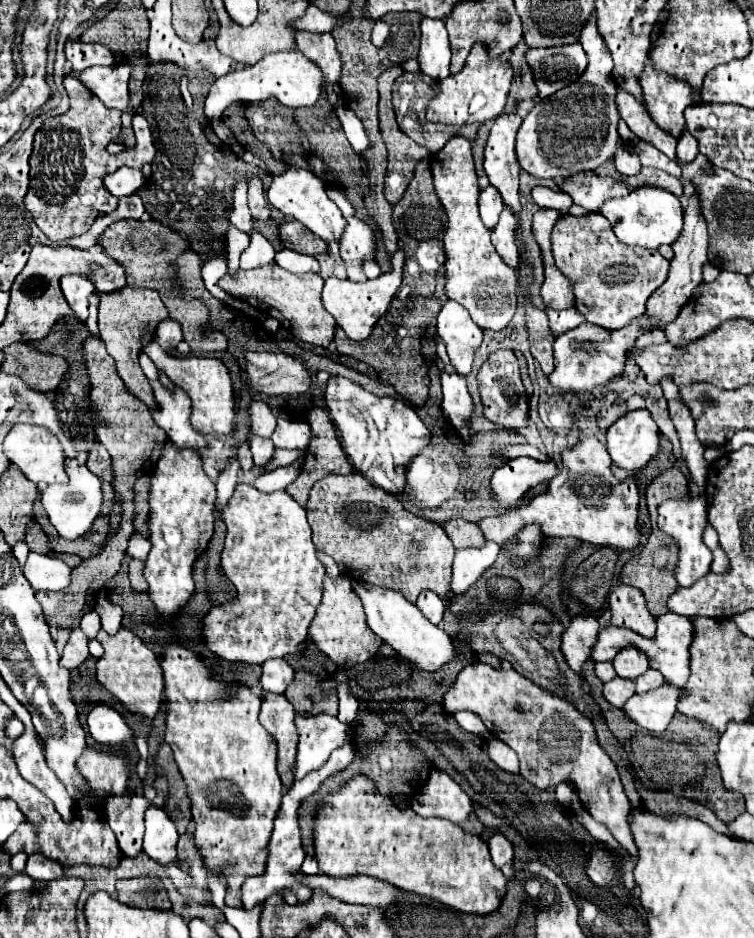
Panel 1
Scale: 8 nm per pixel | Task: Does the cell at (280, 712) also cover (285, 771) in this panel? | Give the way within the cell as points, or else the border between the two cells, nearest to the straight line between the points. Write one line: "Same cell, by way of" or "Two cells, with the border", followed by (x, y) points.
Same cell, by way of (284, 742)

